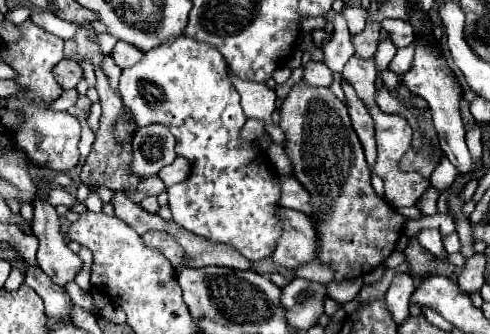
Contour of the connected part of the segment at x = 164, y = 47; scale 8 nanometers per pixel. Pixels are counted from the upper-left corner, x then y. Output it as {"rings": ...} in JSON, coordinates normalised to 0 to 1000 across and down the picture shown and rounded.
{"rings":[[[369,108],[296,156],[276,198],[255,204],[243,234],[243,275],[280,377],[300,377],[308,365],[345,377],[349,401],[361,413],[357,455],[386,473],[394,491],[390,527],[378,545],[341,563],[353,659],[431,731],[463,731],[480,743],[512,784],[545,772],[573,707],[573,677],[561,653],[561,617],[569,617],[569,533],[557,503],[541,497],[541,479],[533,479],[537,467],[516,443],[516,431],[488,413],[488,389],[504,353],[496,347],[488,275],[467,234],[463,192],[451,162],[418,126]]]}

